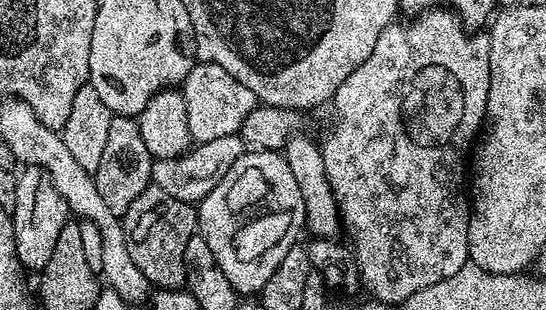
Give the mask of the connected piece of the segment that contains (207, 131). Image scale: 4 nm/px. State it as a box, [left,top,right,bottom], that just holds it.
[182,61,258,143]

